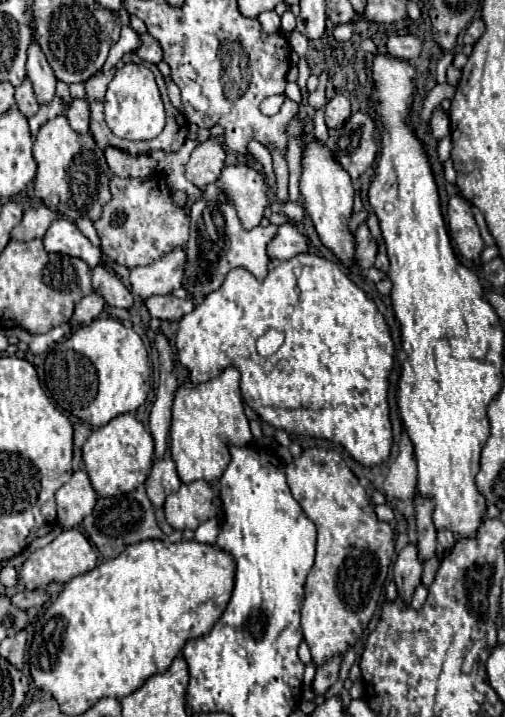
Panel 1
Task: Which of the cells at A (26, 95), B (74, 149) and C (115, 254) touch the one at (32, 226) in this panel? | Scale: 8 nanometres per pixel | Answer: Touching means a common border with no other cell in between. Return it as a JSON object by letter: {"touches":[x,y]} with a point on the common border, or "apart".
{"A":"apart","B":{"touches":[49,208]},"C":"apart"}

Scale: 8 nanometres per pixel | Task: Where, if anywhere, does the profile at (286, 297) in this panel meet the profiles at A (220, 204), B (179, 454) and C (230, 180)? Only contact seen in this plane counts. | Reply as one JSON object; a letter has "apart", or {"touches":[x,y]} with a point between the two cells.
{"A":{"touches":[234,268]},"B":{"touches":[218,374]},"C":"apart"}

